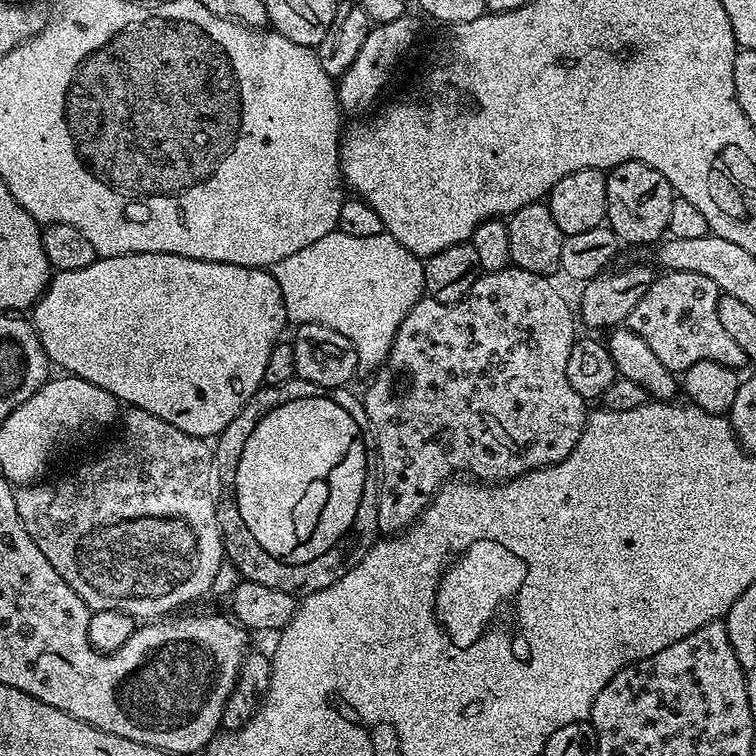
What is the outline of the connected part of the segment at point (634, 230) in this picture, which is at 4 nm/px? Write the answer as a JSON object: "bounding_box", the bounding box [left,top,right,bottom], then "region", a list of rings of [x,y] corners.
{"bounding_box":[607,160,674,245],"region":[[[640,160],[622,162],[607,173],[607,178],[607,227],[611,228],[623,243],[625,240],[628,244],[655,245],[668,231],[670,206],[674,199],[670,182],[666,182],[666,178],[662,178],[662,174],[654,170],[654,166],[646,166]]]}

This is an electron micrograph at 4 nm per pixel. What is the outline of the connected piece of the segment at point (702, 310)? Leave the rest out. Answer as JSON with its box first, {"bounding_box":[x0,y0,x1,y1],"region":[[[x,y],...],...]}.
{"bounding_box":[626,272,749,374],"region":[[[664,272],[653,279],[646,294],[642,294],[638,306],[630,310],[626,324],[634,334],[646,338],[650,350],[654,350],[662,366],[671,372],[683,374],[687,368],[694,366],[694,362],[703,360],[740,370],[743,364],[749,363],[749,359],[746,354],[742,354],[738,342],[726,334],[722,322],[718,320],[721,295],[720,287],[702,274]]]}

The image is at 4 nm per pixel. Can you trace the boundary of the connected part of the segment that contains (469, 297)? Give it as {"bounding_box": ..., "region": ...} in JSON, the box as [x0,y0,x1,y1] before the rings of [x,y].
{"bounding_box":[362,266,589,534],"region":[[[509,266],[502,270],[494,270],[493,272],[484,272],[480,274],[469,292],[464,298],[453,304],[447,304],[446,302],[434,301],[431,298],[422,298],[420,301],[412,307],[406,314],[406,318],[402,318],[402,322],[398,326],[398,334],[392,339],[392,349],[388,355],[386,364],[387,367],[392,368],[404,368],[404,372],[408,375],[408,389],[405,390],[401,396],[388,396],[388,376],[384,373],[384,370],[377,371],[376,376],[372,380],[372,385],[369,386],[365,392],[362,392],[362,399],[364,401],[364,409],[366,410],[366,418],[368,419],[368,425],[372,428],[372,440],[376,443],[376,459],[378,461],[378,491],[376,493],[376,505],[378,506],[378,529],[384,534],[399,534],[415,524],[417,518],[424,513],[424,508],[432,501],[433,496],[444,487],[445,483],[453,479],[452,476],[455,472],[469,472],[469,477],[475,478],[480,482],[503,482],[505,480],[513,480],[516,476],[521,476],[527,472],[533,472],[535,468],[549,468],[551,464],[557,464],[562,462],[570,454],[570,450],[574,450],[574,446],[578,446],[578,438],[582,438],[582,430],[584,429],[584,422],[588,419],[589,409],[586,407],[586,402],[578,394],[578,390],[574,390],[574,386],[570,386],[570,378],[566,378],[566,358],[570,358],[570,350],[572,345],[576,343],[578,339],[578,320],[574,315],[574,308],[568,305],[568,300],[559,292],[558,289],[552,285],[553,281],[547,276],[542,274],[530,274],[530,270],[522,270],[515,266]]]}

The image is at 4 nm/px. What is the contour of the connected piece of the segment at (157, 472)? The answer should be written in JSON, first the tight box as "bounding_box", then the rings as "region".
{"bounding_box":[15,407,226,622],"region":[[[129,407],[125,412],[128,413],[125,416],[123,413],[122,416],[124,429],[120,432],[120,441],[109,452],[102,453],[97,460],[82,465],[77,472],[72,472],[69,476],[62,477],[61,480],[52,480],[49,484],[33,482],[17,487],[15,489],[16,505],[18,506],[18,518],[22,518],[26,526],[26,534],[34,538],[34,546],[38,546],[42,554],[46,554],[46,562],[50,562],[50,566],[58,570],[60,577],[80,595],[82,602],[86,602],[92,612],[118,610],[137,617],[141,621],[152,622],[183,609],[180,608],[183,604],[188,604],[191,600],[198,599],[199,596],[207,597],[212,590],[214,574],[218,574],[218,566],[226,559],[224,537],[220,534],[220,523],[216,517],[218,468],[217,465],[212,465],[214,448],[207,439],[186,434],[178,430],[178,426],[170,426],[170,422],[162,422],[162,418],[141,408]]]}

